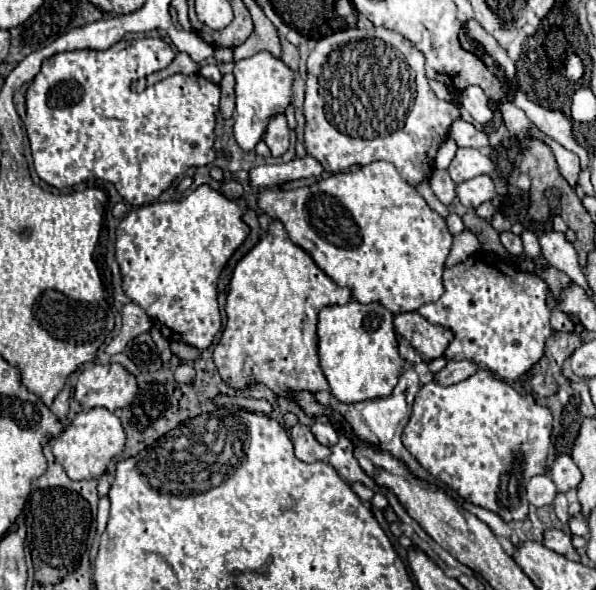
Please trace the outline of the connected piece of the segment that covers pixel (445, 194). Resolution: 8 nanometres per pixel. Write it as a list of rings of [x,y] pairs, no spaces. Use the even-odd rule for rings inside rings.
[[[439,169],[433,171],[433,175],[429,179],[429,185],[431,185],[431,191],[435,193],[435,197],[449,207],[451,201],[455,199],[455,183],[447,175],[447,171],[439,171]]]

